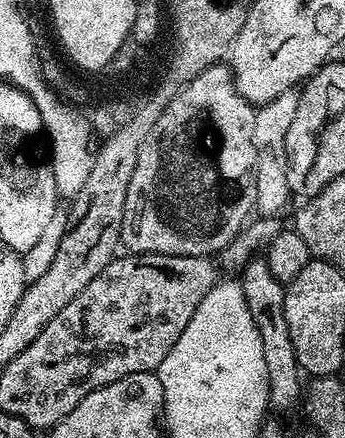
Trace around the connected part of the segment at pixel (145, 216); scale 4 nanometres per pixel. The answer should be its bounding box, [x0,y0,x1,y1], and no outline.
[119,64,257,256]

